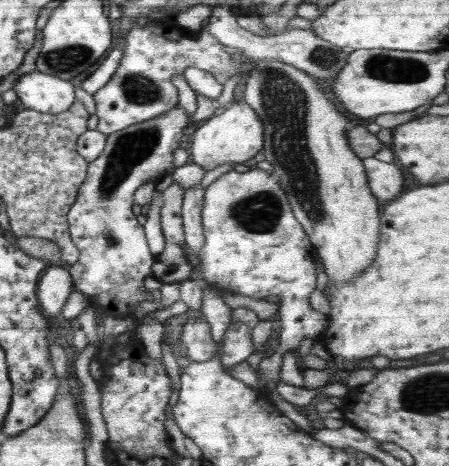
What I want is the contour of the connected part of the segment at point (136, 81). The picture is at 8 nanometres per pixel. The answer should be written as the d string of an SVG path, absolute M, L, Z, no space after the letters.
M158 15L143 26L135 23L125 35L122 58L116 73L100 90L93 94L98 116L98 132L110 135L142 122L152 121L170 112L178 104L178 89L172 83L174 76L183 74L186 68L198 68L210 72L216 82L225 84L247 67L238 57L226 52L222 44L208 31L186 32L166 15Z

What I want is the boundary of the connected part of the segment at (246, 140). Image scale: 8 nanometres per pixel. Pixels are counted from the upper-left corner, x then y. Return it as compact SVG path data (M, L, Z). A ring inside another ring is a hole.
M235 100L233 104L226 105L224 108L225 110L222 114L218 114L218 116L213 115L207 121L201 122L203 124L196 128L194 134L188 139L192 143L189 162L199 164L205 169L205 172L226 164L226 162L231 164L246 162L250 158L254 158L263 149L264 127L256 112L243 100Z

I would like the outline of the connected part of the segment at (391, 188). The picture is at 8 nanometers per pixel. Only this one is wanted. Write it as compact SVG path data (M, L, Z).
M375 156L362 159L362 162L368 186L378 201L394 200L394 196L398 196L398 184L402 184L402 190L404 190L402 174L394 164L386 164Z

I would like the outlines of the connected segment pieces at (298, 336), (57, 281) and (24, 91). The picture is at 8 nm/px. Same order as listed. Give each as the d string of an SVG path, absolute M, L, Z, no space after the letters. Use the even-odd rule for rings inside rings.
M249 170L246 173L226 172L205 188L202 207L202 228L204 245L198 259L202 264L201 274L211 285L230 293L243 294L256 300L267 296L283 298L280 306L281 345L279 351L296 352L304 338L316 338L326 326L326 316L310 308L310 294L316 289L316 264L319 260L314 244L308 239L302 225L296 220L286 192L280 188L274 174L264 170Z
M51 265L42 278L39 278L36 290L40 309L44 310L46 316L60 320L60 312L70 296L73 288L72 277L68 268Z
M42 72L22 76L14 89L26 109L52 115L70 109L76 100L70 82Z

